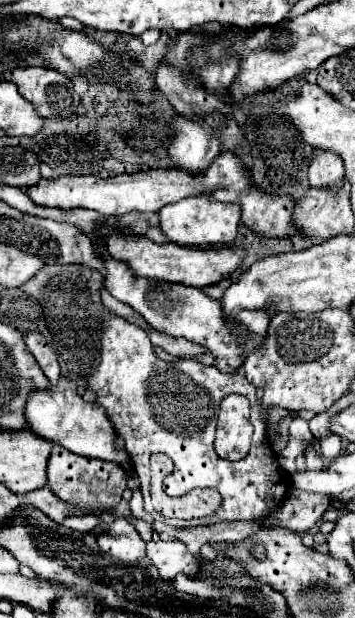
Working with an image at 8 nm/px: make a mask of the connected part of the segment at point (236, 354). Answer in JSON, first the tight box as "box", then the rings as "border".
{"box":[102,249,272,373],"border":[[[104,249],[102,259],[106,263],[106,287],[116,299],[128,303],[156,331],[162,331],[170,337],[184,337],[188,341],[202,345],[214,357],[214,367],[220,373],[238,373],[244,365],[244,359],[252,351],[260,349],[260,345],[264,345],[272,319],[268,311],[242,309],[236,315],[224,315],[222,303],[208,297],[202,289],[180,283],[174,285],[152,279],[138,279],[124,263],[112,259]]]}

